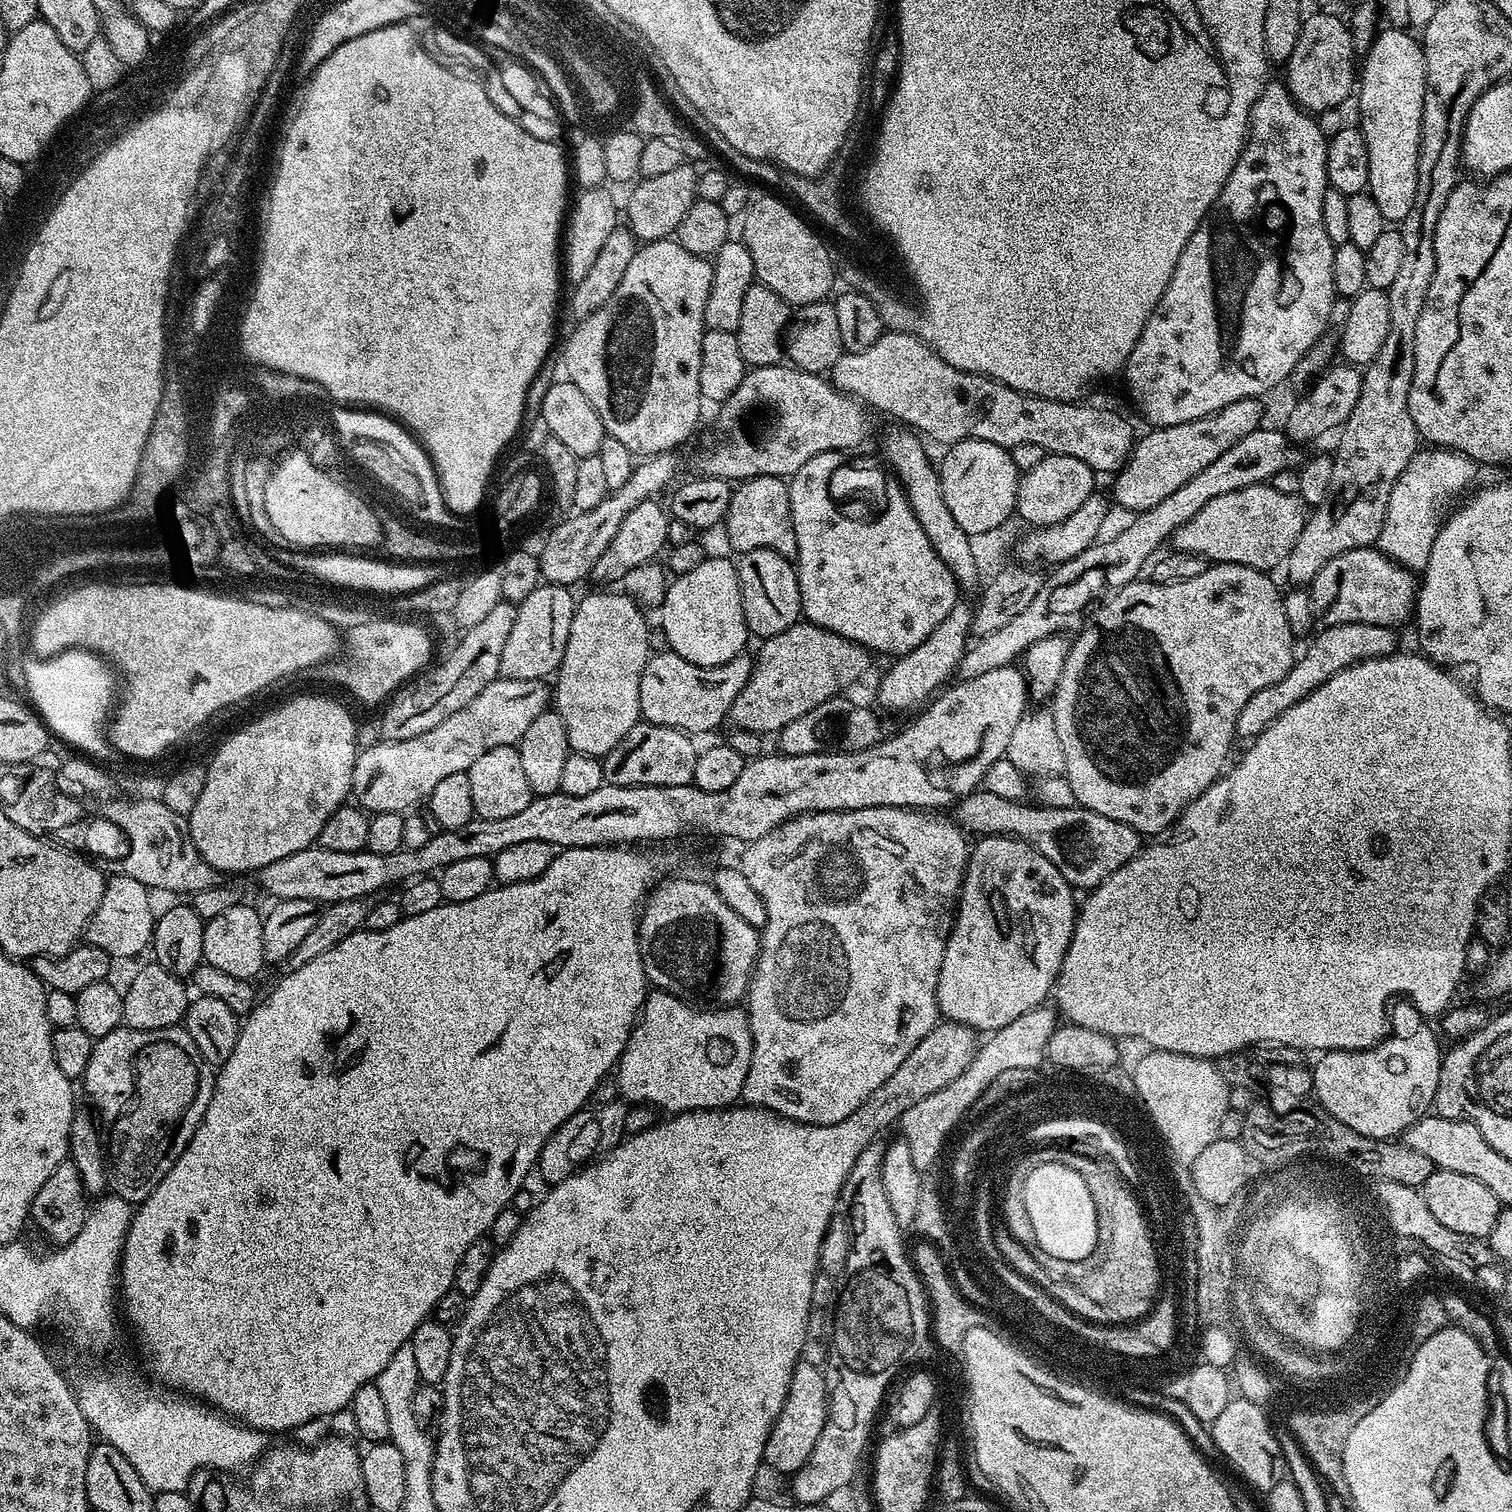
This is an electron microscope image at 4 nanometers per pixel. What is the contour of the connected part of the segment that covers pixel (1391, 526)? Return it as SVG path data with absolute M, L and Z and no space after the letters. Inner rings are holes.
M1428 446L1417 451L1411 462L1402 470L1390 490L1390 502L1386 510L1384 525L1380 531L1378 547L1391 560L1413 570L1423 570L1434 546L1434 538L1442 523L1440 511L1444 503L1455 492L1466 487L1476 476L1478 465L1461 452L1452 452L1449 448Z

